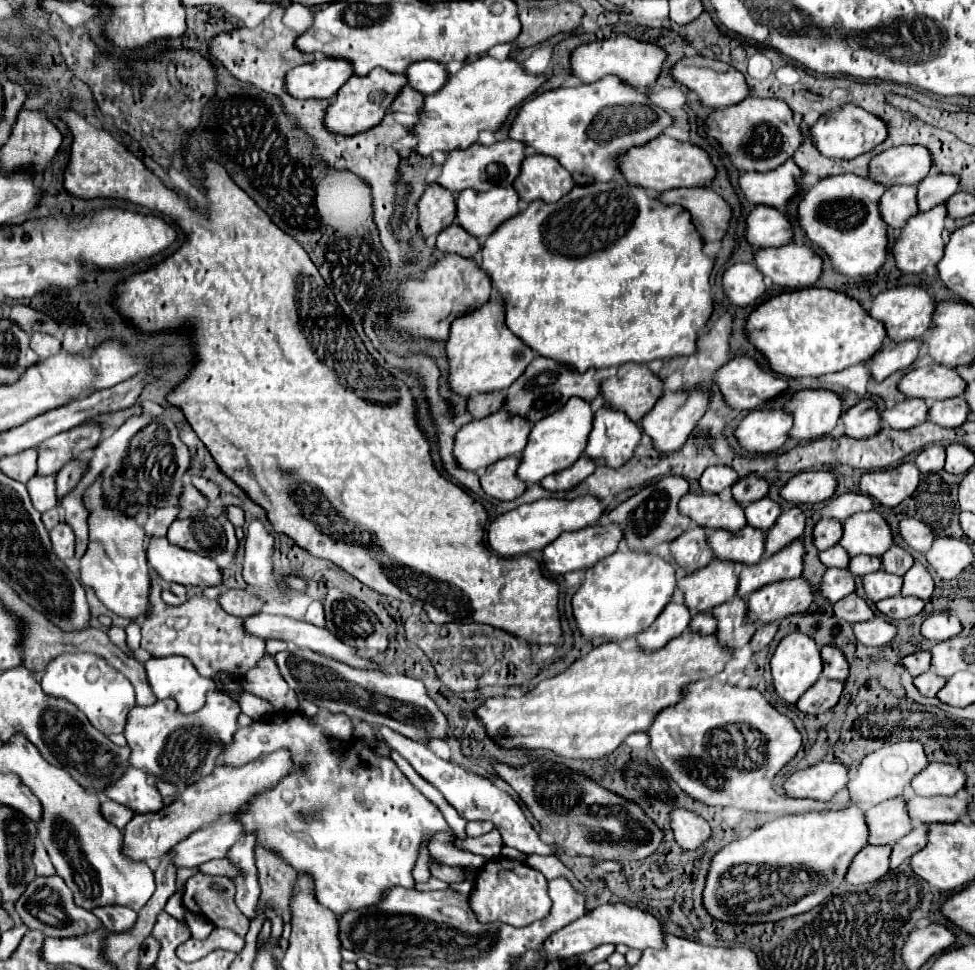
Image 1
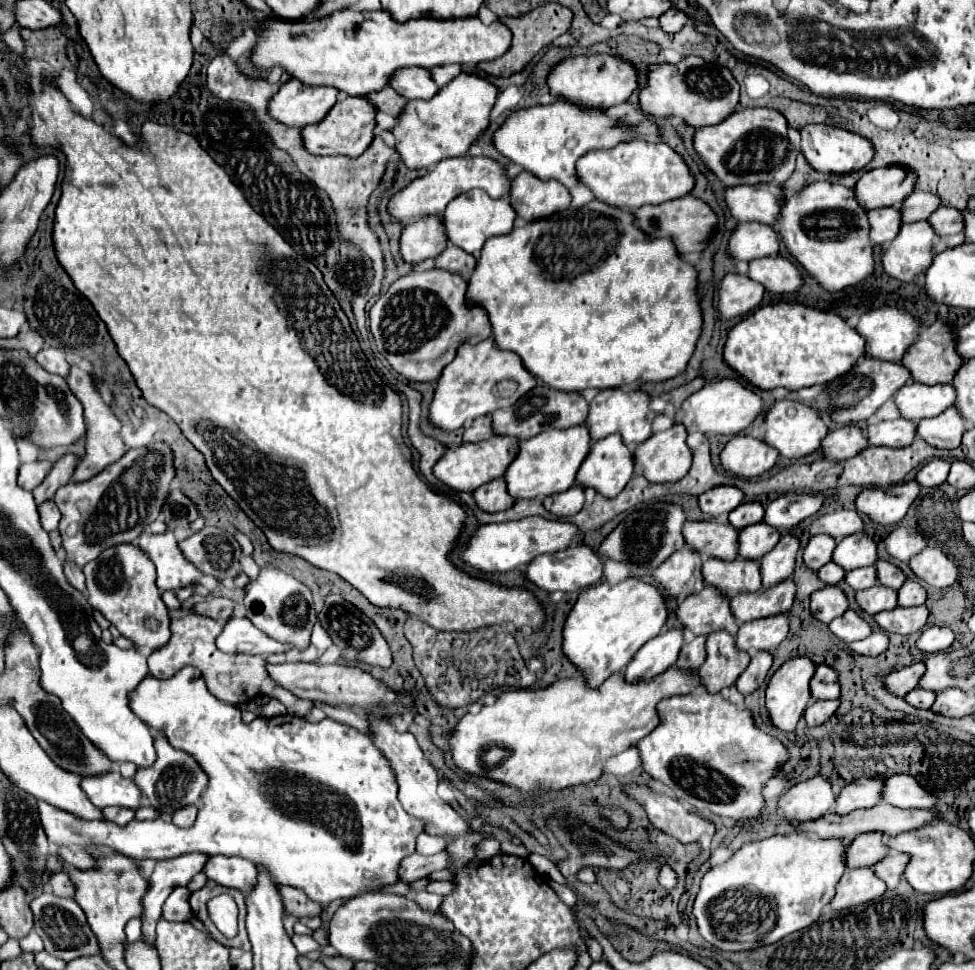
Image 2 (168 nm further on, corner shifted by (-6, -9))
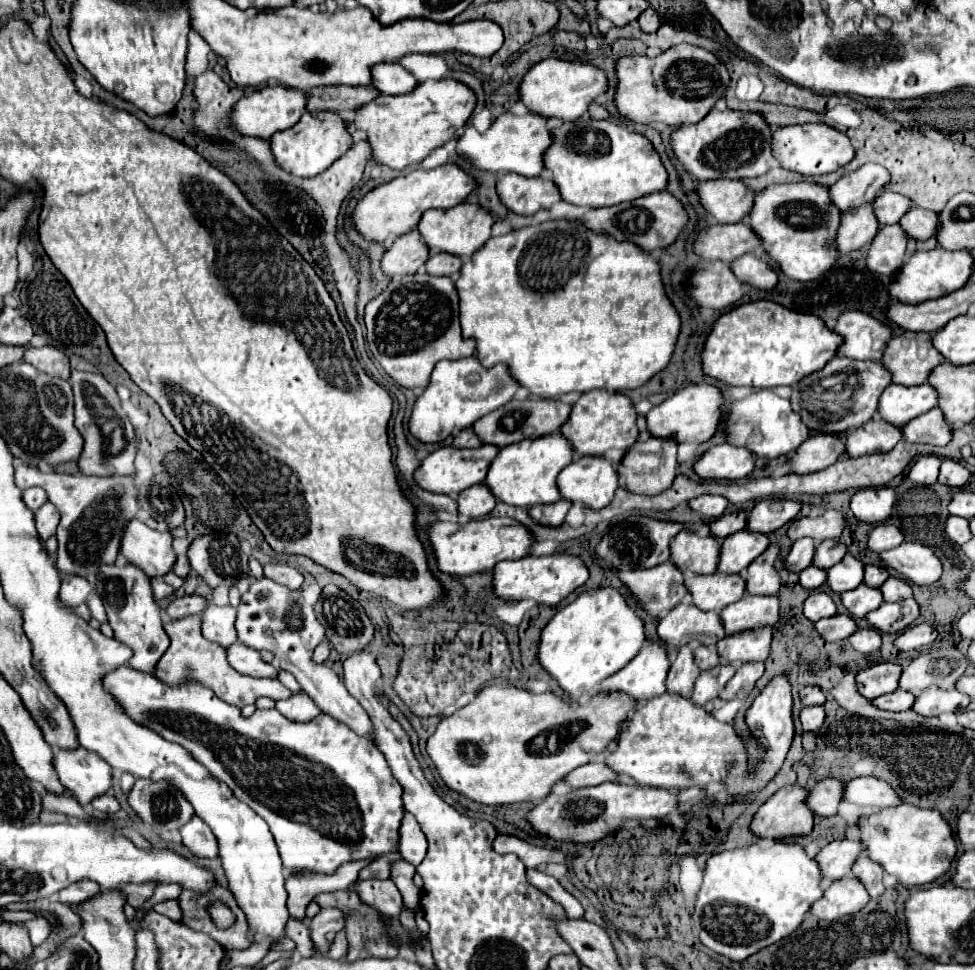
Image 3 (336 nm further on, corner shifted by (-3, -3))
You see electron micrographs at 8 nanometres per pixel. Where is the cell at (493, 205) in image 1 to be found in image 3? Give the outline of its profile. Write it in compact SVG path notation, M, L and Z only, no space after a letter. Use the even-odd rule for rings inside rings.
M464 200L448 210L426 210L422 214L418 230L424 242L430 246L430 250L440 250L460 258L468 258L476 250L480 250L480 246L484 246L484 242L490 238L492 224L494 224L494 216L488 210L484 210L474 200Z

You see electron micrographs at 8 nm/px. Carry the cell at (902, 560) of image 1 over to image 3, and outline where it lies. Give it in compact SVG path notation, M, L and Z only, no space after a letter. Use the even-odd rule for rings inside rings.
M868 564L866 566L866 576L864 576L864 584L866 586L872 586L872 588L880 588L886 580L888 580L890 572L882 566L874 566L874 564Z

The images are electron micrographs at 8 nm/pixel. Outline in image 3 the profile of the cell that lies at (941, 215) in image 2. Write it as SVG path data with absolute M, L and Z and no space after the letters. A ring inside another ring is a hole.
M910 208L900 220L900 226L914 240L928 240L936 234L936 226L940 226L940 220L938 220L938 214L932 210Z

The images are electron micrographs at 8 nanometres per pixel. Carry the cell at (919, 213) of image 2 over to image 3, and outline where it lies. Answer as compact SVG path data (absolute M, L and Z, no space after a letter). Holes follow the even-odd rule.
M882 192L872 206L880 224L896 224L912 208L912 200L896 192Z

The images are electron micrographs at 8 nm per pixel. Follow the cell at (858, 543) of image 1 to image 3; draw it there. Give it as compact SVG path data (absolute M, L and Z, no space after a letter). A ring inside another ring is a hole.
M838 538L834 540L824 540L818 548L816 548L816 554L814 554L814 566L820 566L820 568L832 568L836 562L840 562L844 556L848 554L848 548L846 544L842 544Z

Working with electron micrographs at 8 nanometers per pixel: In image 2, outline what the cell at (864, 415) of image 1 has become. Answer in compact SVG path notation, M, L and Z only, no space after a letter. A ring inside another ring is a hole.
M857 426L855 428L837 428L823 438L821 448L823 448L825 458L839 462L839 460L847 460L847 458L853 458L859 452L863 452L867 448L867 440Z

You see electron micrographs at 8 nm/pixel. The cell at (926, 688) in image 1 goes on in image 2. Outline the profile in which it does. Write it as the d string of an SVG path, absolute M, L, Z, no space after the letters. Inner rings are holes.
M915 688L905 696L905 702L915 708L931 708L931 704L935 702L935 694L927 692L923 688Z

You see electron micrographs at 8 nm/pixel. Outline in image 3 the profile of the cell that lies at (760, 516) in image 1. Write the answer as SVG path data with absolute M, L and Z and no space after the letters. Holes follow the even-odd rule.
M740 530L730 534L722 542L718 572L722 574L740 574L748 568L752 560L756 560L766 548L770 540L766 534L752 534L752 530Z

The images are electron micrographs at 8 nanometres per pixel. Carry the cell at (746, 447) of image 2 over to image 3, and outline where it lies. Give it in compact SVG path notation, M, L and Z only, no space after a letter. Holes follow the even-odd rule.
M724 442L706 450L694 470L706 480L742 480L752 474L754 464L756 456L750 450Z

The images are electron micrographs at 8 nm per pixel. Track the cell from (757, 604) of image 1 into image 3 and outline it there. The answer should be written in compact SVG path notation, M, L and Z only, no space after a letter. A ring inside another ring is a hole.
M764 626L764 630L748 630L748 634L728 634L716 644L722 664L740 666L744 662L766 660L770 654L772 630L772 626Z

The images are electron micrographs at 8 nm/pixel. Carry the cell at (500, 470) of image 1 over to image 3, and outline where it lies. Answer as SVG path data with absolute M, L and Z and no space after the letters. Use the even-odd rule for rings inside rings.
M476 484L466 488L458 494L458 510L464 518L480 518L492 512L496 506L496 498L492 498L492 492L488 492L486 486Z

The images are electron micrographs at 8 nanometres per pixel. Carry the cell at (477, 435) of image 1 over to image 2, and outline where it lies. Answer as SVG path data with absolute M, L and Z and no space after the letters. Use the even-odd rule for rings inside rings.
M493 436L483 444L461 444L455 450L449 448L445 456L439 458L439 462L433 466L433 476L457 492L473 492L493 478L501 478L503 468L515 460L515 452L519 452L519 442L511 440L509 436Z

